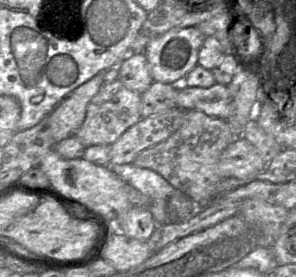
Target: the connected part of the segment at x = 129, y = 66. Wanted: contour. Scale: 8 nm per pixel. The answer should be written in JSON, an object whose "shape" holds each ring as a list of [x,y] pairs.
{"shape":[[[130,53],[118,65],[118,79],[123,85],[139,94],[154,82],[144,53]]]}

